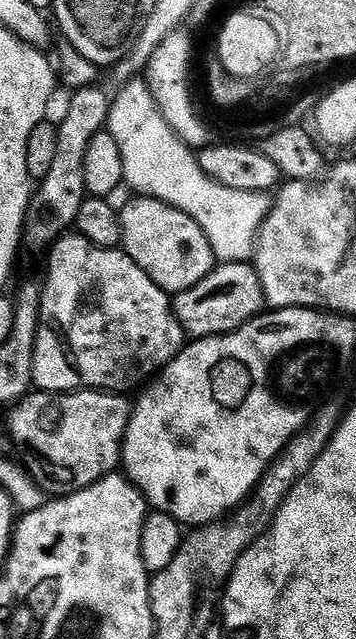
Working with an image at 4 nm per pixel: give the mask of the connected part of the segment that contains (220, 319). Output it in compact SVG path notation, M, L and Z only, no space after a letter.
M227 261L224 264L224 267L223 264L216 266L211 276L203 279L194 289L178 296L177 314L188 336L208 339L210 335L225 335L228 331L238 331L264 310L263 286L258 270L251 263Z

